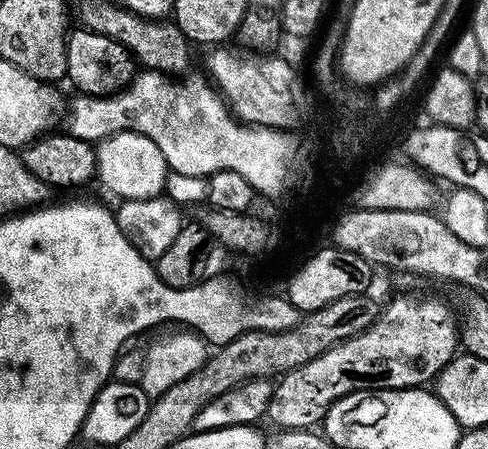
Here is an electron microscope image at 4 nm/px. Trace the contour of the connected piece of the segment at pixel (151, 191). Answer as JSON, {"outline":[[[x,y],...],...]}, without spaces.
{"outline":[[[122,131],[99,141],[96,147],[96,174],[99,182],[104,182],[105,189],[120,195],[121,200],[155,199],[165,194],[170,168],[162,157],[162,149],[158,149],[150,137]]]}

